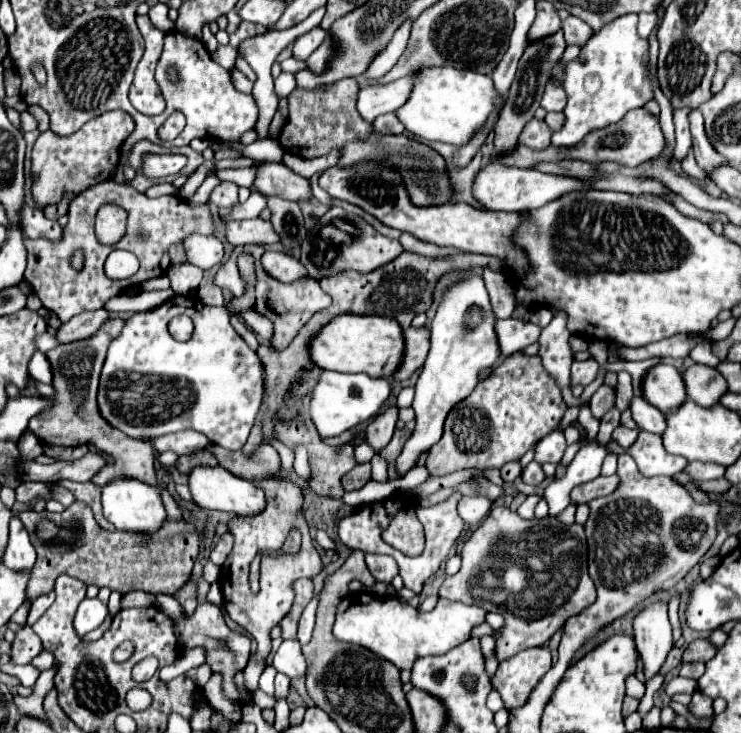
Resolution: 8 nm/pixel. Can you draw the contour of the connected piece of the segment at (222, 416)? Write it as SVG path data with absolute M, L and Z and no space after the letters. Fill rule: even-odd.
M187 294L173 296L153 310L137 312L125 320L121 334L109 344L107 350L99 384L99 410L111 426L123 430L131 438L157 438L161 434L191 428L205 434L213 444L227 450L241 450L259 414L261 396L261 360L231 326L229 310L225 306L205 306L199 298ZM177 314L187 314L195 322L195 334L187 342L177 342L167 330L167 324Z

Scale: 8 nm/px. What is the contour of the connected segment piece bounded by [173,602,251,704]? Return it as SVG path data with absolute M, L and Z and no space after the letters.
M209 602L199 604L197 610L191 616L185 616L181 620L173 618L173 626L175 626L175 636L179 640L179 648L181 650L203 648L205 650L205 662L211 666L211 672L223 676L223 696L229 698L235 704L241 704L243 696L239 694L239 690L237 690L237 686L233 682L233 676L247 666L249 652L251 652L251 638L245 636L245 634L231 632L229 626L225 624L223 610L219 606L215 606L215 604L209 604Z

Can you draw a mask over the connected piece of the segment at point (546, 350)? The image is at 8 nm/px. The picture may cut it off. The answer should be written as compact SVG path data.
M555 314L551 324L541 330L539 336L539 358L543 368L555 378L559 386L569 386L569 368L573 364L573 352L567 344L569 336L563 314Z

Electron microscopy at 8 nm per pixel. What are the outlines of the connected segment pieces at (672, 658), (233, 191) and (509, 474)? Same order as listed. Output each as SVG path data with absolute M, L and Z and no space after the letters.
M685 643L680 649L674 648L674 649L677 649L676 652L672 652L668 654L668 657L665 663L661 668L661 672L663 672L663 674L667 674L670 670L673 669L673 666L677 666L679 664L679 659L681 664L682 653L684 653L687 646L688 646L688 643Z
M221 182L209 198L217 208L233 208L237 204L237 184Z
M509 462L505 468L501 468L501 474L503 474L503 480L509 484L521 474L521 464L519 462Z

